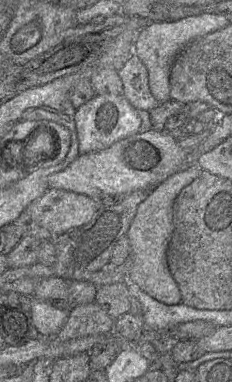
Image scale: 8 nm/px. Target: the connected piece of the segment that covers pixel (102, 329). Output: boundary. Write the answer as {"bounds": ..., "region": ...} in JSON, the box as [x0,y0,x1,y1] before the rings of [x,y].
{"bounds":[56,302,115,341],"region":[[[96,302],[70,308],[67,322],[56,337],[67,341],[80,337],[114,333],[115,319]]]}

